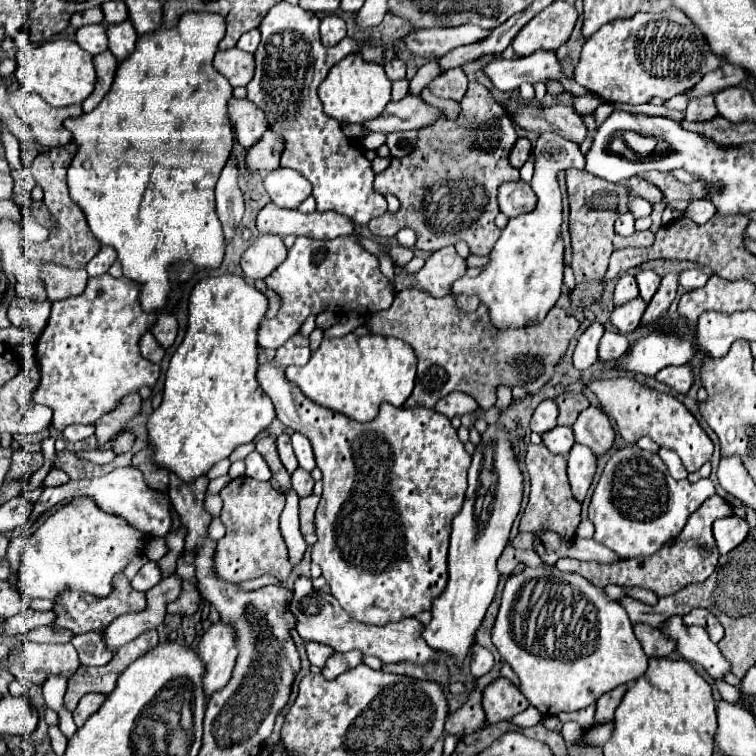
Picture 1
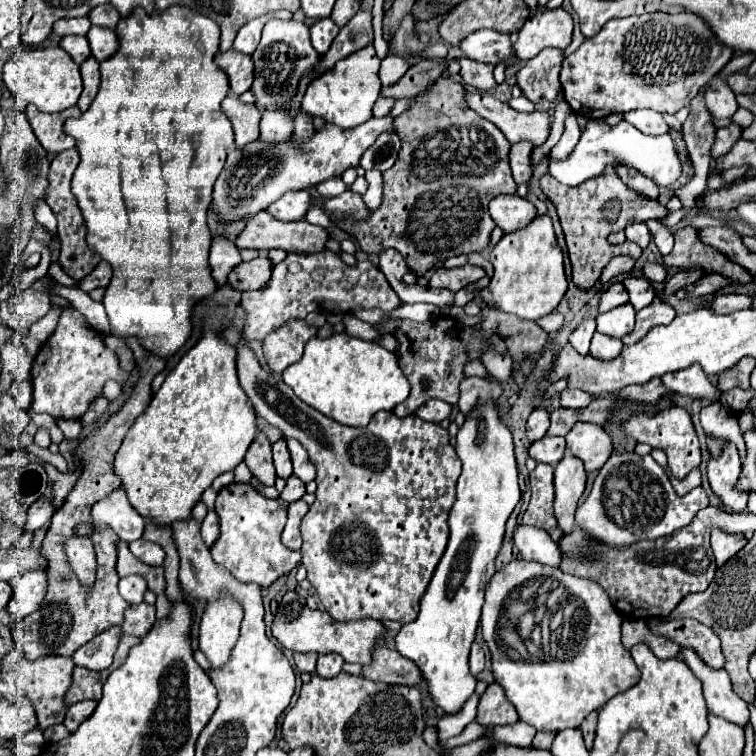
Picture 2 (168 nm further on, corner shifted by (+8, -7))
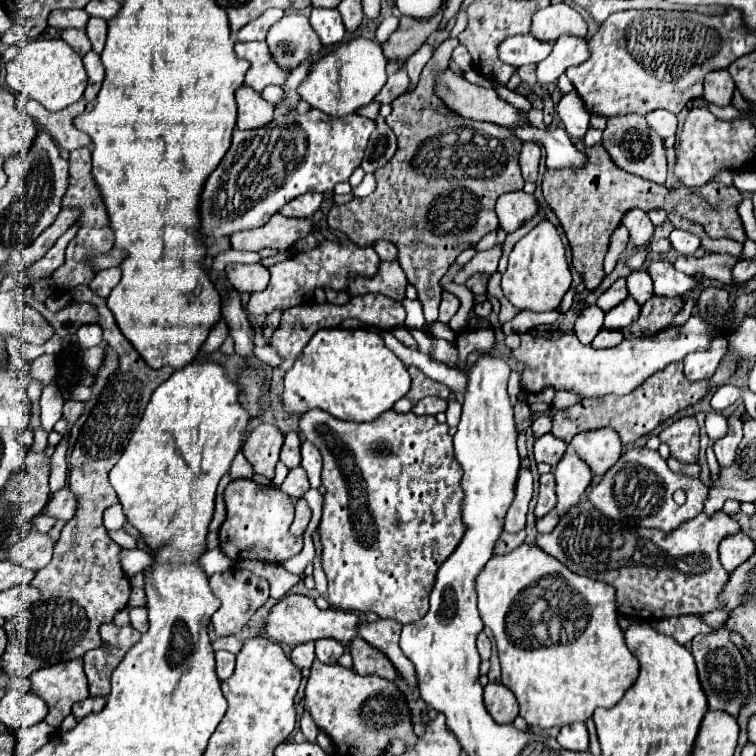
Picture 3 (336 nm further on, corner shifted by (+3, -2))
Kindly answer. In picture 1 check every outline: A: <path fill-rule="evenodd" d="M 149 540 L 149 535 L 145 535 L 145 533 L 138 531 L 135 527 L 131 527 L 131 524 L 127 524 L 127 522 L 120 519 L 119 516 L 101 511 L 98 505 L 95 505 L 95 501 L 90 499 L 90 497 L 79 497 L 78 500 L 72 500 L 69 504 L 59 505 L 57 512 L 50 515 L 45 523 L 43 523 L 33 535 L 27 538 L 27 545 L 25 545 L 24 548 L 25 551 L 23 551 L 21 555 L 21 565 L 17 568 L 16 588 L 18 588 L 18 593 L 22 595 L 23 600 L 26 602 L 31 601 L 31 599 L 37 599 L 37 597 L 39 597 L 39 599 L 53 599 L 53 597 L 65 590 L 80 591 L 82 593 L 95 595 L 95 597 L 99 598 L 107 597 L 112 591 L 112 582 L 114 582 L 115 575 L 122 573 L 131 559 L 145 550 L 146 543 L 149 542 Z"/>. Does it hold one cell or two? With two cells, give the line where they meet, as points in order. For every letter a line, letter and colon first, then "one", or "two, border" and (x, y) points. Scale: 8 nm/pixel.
A: one

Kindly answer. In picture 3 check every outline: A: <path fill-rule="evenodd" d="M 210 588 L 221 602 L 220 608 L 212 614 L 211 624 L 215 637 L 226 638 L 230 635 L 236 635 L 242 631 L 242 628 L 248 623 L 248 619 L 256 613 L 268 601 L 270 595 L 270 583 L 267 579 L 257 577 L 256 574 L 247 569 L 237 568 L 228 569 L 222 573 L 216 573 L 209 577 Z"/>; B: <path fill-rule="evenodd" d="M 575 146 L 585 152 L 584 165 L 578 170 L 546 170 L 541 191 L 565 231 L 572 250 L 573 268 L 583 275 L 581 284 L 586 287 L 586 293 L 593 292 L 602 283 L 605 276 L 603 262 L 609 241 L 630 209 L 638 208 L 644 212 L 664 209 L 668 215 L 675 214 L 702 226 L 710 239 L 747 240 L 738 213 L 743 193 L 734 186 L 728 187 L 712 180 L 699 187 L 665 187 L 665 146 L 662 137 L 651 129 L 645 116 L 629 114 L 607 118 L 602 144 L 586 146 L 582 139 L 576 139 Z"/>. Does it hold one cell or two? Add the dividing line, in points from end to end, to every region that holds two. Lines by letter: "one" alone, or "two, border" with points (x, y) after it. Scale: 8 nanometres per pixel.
A: one
B: two, border (601, 144), (608, 156), (624, 170), (641, 178), (663, 184)

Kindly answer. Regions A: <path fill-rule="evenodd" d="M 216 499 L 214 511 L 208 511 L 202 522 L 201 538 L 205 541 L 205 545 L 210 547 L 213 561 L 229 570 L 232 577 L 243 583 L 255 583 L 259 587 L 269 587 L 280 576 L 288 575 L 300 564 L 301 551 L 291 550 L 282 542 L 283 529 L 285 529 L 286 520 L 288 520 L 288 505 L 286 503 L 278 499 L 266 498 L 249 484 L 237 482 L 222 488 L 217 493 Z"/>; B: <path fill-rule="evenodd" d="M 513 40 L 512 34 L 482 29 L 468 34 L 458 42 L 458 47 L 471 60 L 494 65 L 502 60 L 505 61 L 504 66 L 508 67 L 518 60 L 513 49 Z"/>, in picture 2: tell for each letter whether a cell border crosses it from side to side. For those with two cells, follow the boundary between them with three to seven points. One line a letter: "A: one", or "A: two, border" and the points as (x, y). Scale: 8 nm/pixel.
A: two, border (213, 511), (218, 519), (219, 533), (210, 547)
B: one

